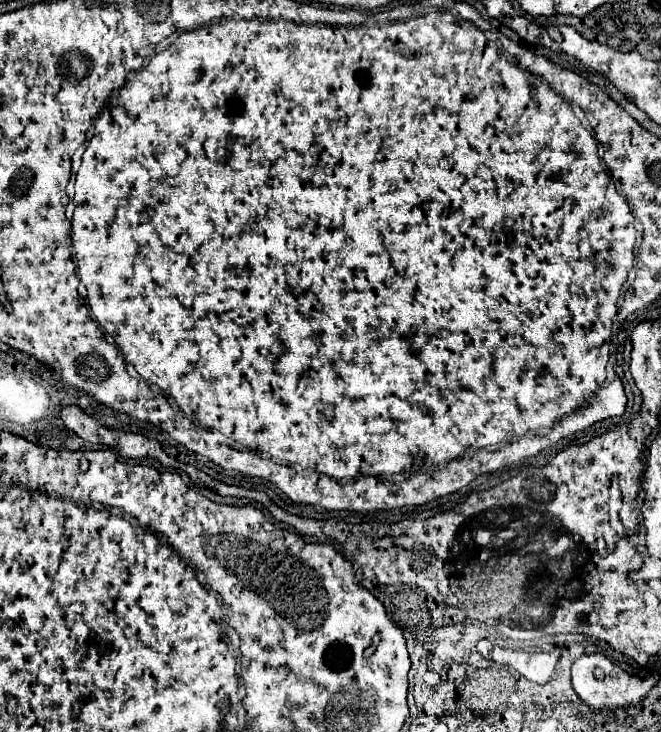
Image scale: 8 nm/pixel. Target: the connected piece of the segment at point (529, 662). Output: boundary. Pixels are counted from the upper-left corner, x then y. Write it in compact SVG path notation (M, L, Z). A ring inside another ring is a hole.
M479 641L477 651L487 659L501 667L515 669L521 677L533 681L533 683L547 683L553 675L553 669L561 657L561 651L547 651L547 653L525 653L525 651L513 651L499 645L493 645L489 641Z

